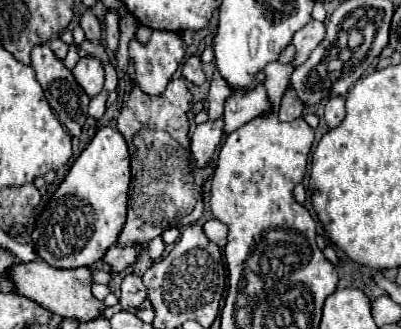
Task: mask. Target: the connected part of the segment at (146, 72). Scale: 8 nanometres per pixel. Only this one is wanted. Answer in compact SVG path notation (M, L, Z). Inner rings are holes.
M153 31L147 45L131 39L129 55L139 87L149 95L161 95L185 57L185 43L173 31Z

